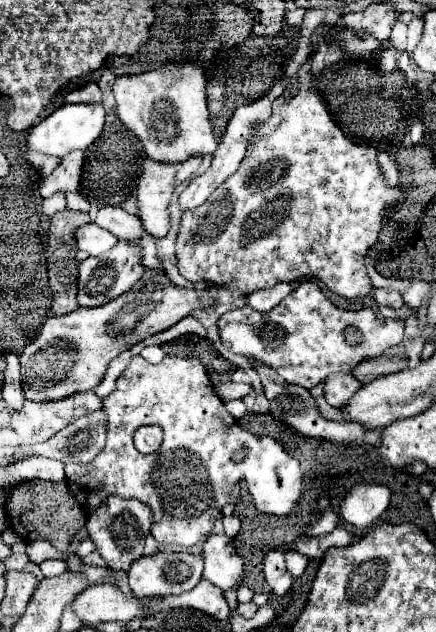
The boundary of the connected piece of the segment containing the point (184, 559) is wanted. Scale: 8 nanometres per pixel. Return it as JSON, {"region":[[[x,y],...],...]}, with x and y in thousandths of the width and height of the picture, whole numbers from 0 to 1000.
{"region":[[[356,873],[346,880],[323,880],[305,889],[296,899],[296,930],[305,943],[333,946],[333,943],[388,943],[388,940],[420,940],[452,927],[466,908],[466,880],[461,877],[433,877],[433,873]]]}

